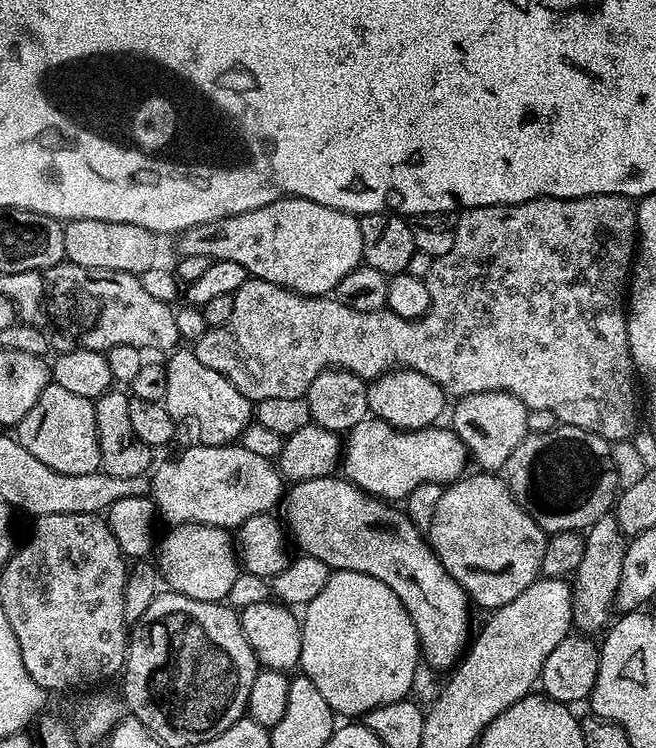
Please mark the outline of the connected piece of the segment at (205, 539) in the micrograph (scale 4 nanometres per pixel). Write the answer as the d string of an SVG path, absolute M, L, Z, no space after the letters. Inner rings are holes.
M178 524L167 529L168 533L163 533L162 539L158 544L158 552L160 548L160 560L158 559L158 571L162 577L163 583L167 585L171 591L182 594L186 598L194 598L202 602L224 602L227 601L230 590L234 586L236 577L240 575L242 569L238 563L238 557L234 547L234 536L227 528L215 528L214 526L202 526L201 524Z

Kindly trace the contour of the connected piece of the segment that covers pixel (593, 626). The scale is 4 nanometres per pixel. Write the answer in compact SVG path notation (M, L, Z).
M615 515L598 518L594 526L586 529L582 566L574 574L572 584L572 627L580 634L603 633L609 627L608 611L613 611L618 582L622 578L622 558L626 537L618 526Z

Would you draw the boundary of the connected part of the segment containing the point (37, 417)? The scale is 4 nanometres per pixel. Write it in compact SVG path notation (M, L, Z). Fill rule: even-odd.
M49 383L38 394L38 402L26 410L20 423L15 425L14 439L38 462L58 470L58 474L90 474L101 471L98 430L94 422L95 403L81 398L63 386Z

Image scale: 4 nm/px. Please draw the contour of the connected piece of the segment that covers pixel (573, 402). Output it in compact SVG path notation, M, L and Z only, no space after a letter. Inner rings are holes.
M539 196L537 200L528 200L525 204L495 204L465 208L456 218L454 246L450 246L450 254L435 257L430 266L426 283L430 290L432 305L419 320L398 318L387 310L363 312L352 309L331 295L299 296L298 293L291 292L289 288L282 288L274 282L249 278L242 282L242 286L238 286L238 290L231 296L234 310L230 314L230 322L217 328L209 328L206 334L202 334L200 340L195 341L194 351L198 362L202 362L202 366L210 366L210 370L218 370L222 378L229 380L247 400L253 402L266 398L307 397L310 382L314 382L314 378L318 378L318 374L322 374L327 368L345 368L346 371L360 376L365 382L385 376L393 369L409 368L418 374L426 374L426 378L437 384L448 398L483 392L509 392L514 394L514 398L521 400L529 410L550 410L560 424L590 430L609 442L631 440L638 431L638 425L636 425L636 384L632 381L634 365L628 349L626 289L630 284L634 253L638 248L636 204L627 196L583 196L569 200Z

